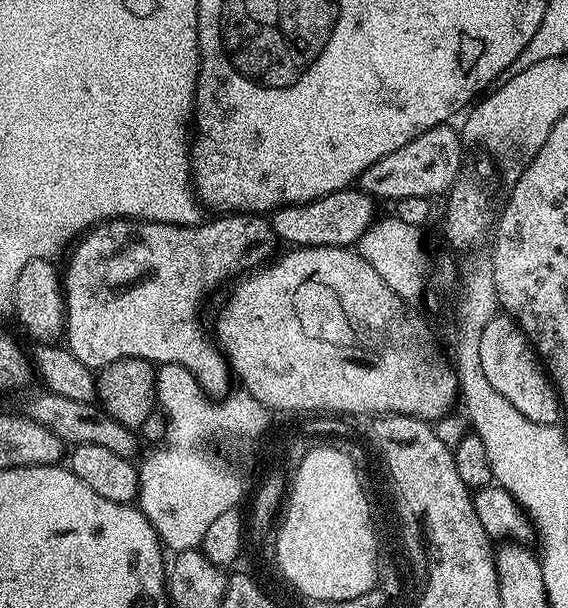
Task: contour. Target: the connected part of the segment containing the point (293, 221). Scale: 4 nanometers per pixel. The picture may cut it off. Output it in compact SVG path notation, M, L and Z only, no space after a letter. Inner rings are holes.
M359 189L335 191L309 203L295 203L271 212L272 231L281 244L297 247L352 247L374 222L377 204L373 196Z

